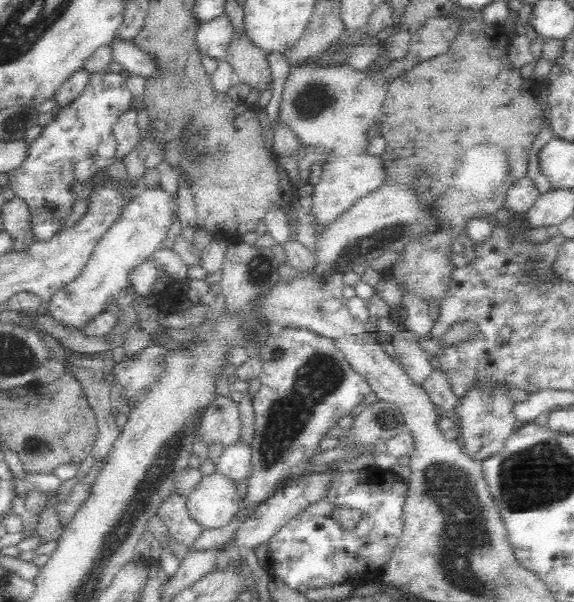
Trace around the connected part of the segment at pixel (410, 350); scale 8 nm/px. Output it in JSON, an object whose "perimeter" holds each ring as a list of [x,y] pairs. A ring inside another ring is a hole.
{"perimeter":[[[407,330],[391,334],[395,355],[401,367],[414,379],[416,383],[423,384],[434,367],[434,363],[423,353],[416,344],[416,336]]]}

